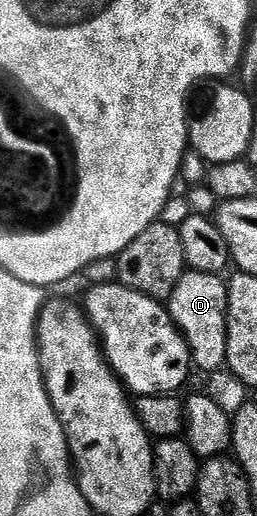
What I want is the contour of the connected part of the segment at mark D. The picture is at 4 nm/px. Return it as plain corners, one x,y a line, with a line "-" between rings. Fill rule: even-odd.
188,270
173,289
169,310
191,350
192,364
203,371
222,368
227,361
227,283
218,274

